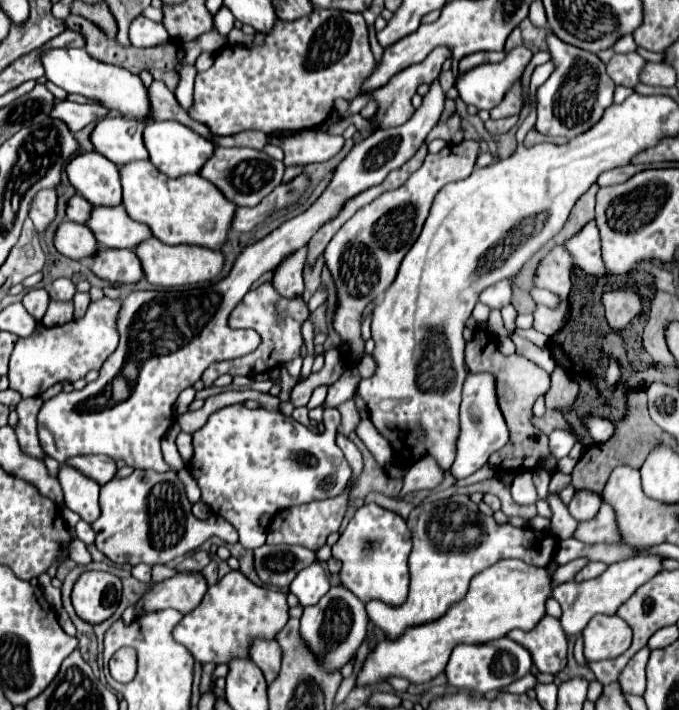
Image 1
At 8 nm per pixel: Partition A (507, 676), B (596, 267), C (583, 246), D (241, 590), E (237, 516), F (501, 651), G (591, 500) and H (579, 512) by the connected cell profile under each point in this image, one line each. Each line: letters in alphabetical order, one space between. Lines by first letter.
A F
B C
D
E
G H

